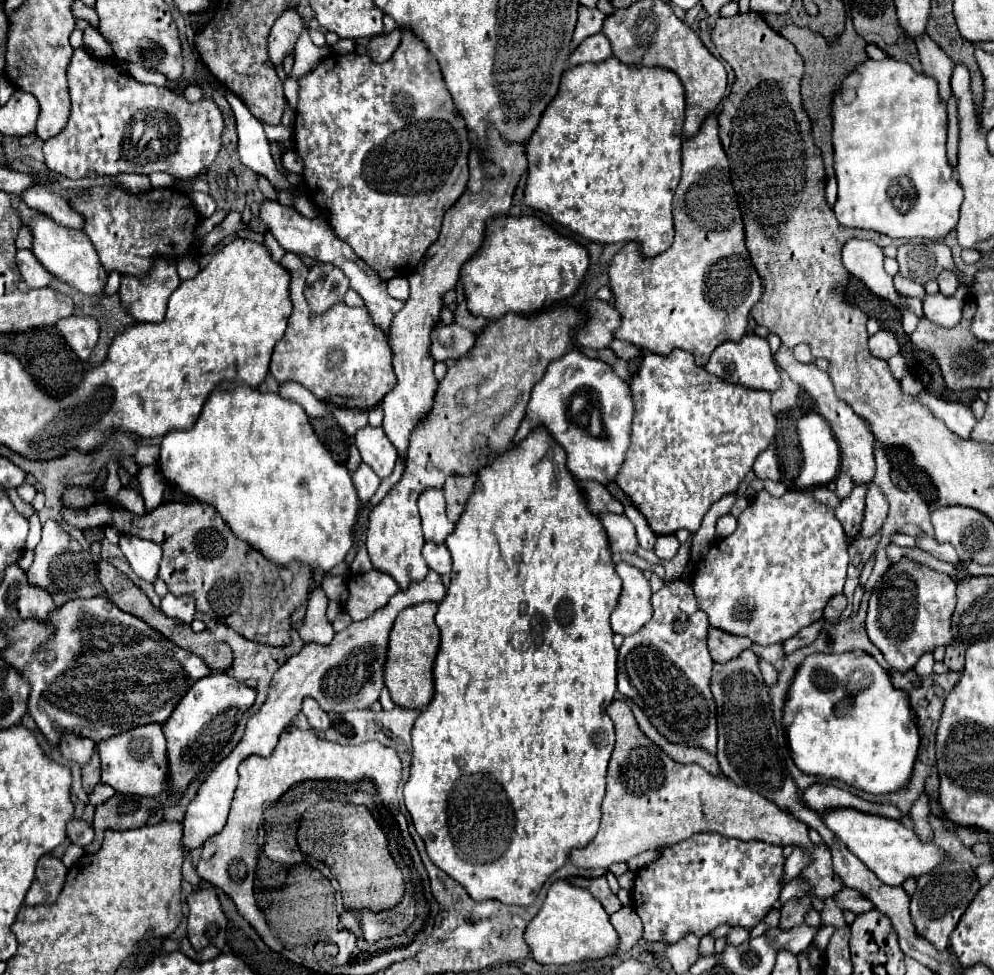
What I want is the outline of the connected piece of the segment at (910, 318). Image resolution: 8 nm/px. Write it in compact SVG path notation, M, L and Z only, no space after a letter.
M861 239L847 241L843 247L843 265L851 275L861 279L877 297L889 301L901 311L905 333L911 333L917 327L919 317L907 309L907 305L901 301L901 293L893 287L893 277L885 273L883 251L877 243Z

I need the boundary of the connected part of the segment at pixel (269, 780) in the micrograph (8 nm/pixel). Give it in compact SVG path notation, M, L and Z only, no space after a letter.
M289 725L283 729L277 747L269 757L249 757L239 765L239 783L235 789L235 797L231 801L229 819L221 831L221 835L215 835L213 839L207 839L203 845L201 859L197 863L197 873L203 881L223 889L231 901L235 903L237 911L251 923L251 927L259 933L259 937L275 949L277 939L273 939L273 933L259 911L255 903L253 893L253 881L255 881L255 867L257 867L257 831L263 821L263 811L267 805L275 803L291 785L305 780L334 780L361 781L371 779L377 787L379 797L383 799L383 805L395 815L397 823L405 827L405 817L399 811L397 801L397 785L401 779L401 761L397 753L377 741L369 741L365 745L357 747L343 747L339 743L331 743L325 739L319 739L315 731L299 729L295 725Z

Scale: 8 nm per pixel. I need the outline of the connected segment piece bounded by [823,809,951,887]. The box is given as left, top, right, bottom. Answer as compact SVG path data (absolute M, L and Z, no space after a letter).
M833 809L823 815L825 825L855 853L885 885L903 885L905 879L921 877L933 867L949 859L951 855L935 843L921 843L913 829L907 829L899 821L891 821L879 815L863 815L855 809Z

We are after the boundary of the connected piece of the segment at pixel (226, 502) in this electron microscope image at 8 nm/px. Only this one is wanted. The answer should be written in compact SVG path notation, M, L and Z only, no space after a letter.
M221 383L217 385L209 399L203 405L203 411L197 419L197 423L191 429L183 429L183 431L173 431L167 433L161 441L161 455L159 455L159 469L163 473L163 477L167 481L171 481L173 485L177 485L183 493L195 497L201 503L209 503L211 507L215 507L221 517L229 523L229 527L233 527L233 533L239 535L241 539L249 541L253 547L257 547L257 551L261 551L269 561L273 563L289 563L293 559L299 559L303 563L307 563L309 567L321 567L323 571L333 569L337 563L341 563L345 559L345 555L349 553L351 545L353 545L353 525L357 521L357 511L359 511L359 499L357 499L357 491L353 487L351 475L347 471L345 465L339 465L333 461L333 457L329 455L329 451L321 445L319 437L315 435L309 417L305 413L305 409L289 399L283 399L279 393L259 393L257 389L253 391L251 387L243 385L243 383Z

